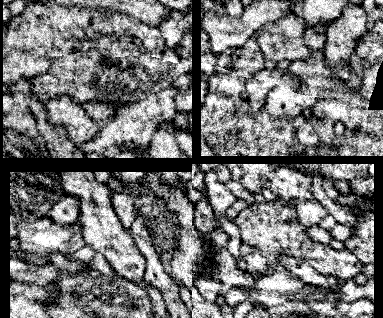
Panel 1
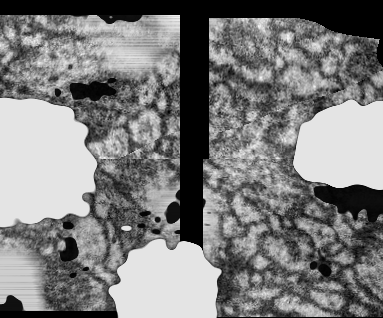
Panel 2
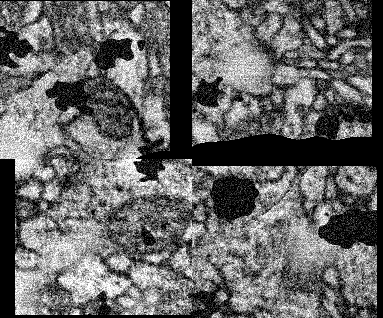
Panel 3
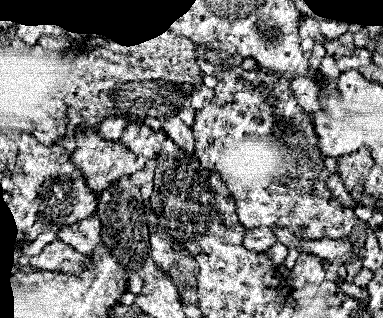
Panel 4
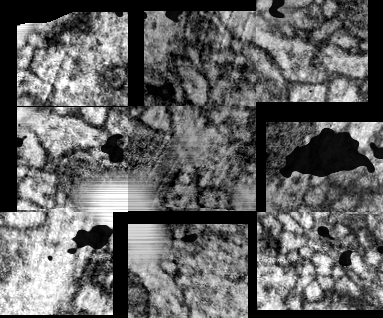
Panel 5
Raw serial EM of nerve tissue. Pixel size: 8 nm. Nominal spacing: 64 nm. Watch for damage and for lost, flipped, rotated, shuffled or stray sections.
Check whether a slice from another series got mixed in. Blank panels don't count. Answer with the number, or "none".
none

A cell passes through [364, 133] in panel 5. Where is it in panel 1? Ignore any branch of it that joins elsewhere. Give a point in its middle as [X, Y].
[342, 34]

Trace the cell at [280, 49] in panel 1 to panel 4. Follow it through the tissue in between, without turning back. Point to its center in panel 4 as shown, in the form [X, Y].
[356, 96]

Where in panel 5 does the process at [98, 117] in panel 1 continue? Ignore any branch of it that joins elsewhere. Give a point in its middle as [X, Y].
[94, 112]

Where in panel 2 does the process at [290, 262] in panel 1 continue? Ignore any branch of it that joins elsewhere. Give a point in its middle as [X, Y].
[334, 301]

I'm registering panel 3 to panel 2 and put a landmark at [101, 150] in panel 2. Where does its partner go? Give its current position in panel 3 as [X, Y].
[172, 264]

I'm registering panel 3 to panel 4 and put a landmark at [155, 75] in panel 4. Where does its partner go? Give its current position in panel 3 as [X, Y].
[144, 196]

